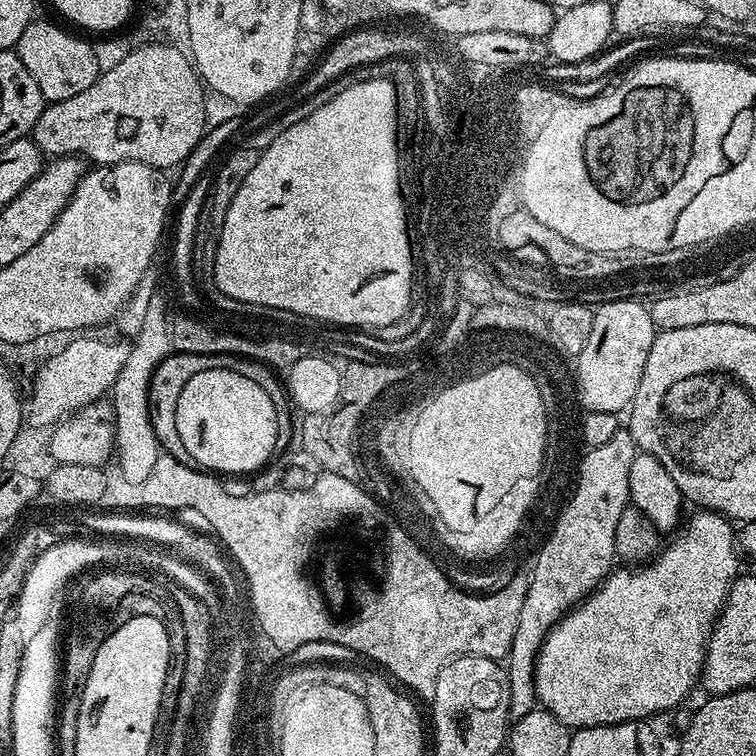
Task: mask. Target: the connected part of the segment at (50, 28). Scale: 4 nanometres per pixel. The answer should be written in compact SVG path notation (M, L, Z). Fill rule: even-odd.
M33 18L26 30L22 30L22 38L18 38L14 51L22 66L30 70L30 78L38 82L38 90L42 90L45 101L62 102L94 86L102 71L102 63L96 57L95 50L82 37L40 19Z

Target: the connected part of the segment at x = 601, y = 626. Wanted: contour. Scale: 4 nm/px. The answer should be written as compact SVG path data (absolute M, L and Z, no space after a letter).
M696 510L693 513L693 516L689 520L687 517L679 531L671 537L673 540L669 542L668 548L667 544L661 547L654 558L641 563L639 566L624 566L621 572L619 570L609 572L608 576L593 592L588 593L572 611L567 612L548 632L548 636L544 639L544 645L540 648L540 657L536 659L536 698L539 707L550 714L554 714L554 718L562 721L569 730L621 724L627 720L647 721L652 718L648 716L656 716L659 712L668 712L671 708L678 707L691 694L692 687L697 687L700 672L704 669L704 649L708 647L708 639L712 633L712 627L716 625L716 617L724 609L728 592L741 571L742 560L738 555L737 533L727 516L707 510Z

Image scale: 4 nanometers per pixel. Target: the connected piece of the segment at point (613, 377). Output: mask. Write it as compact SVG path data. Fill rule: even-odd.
M623 300L599 305L594 311L594 326L590 330L590 338L586 346L582 346L576 359L576 395L580 398L581 408L590 412L623 413L631 405L638 390L638 382L642 382L642 370L646 370L646 358L657 335L658 329L652 320L652 313L641 301Z

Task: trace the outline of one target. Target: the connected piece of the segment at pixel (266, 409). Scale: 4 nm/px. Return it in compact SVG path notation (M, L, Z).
M225 368L194 374L178 398L177 428L183 445L199 467L220 472L252 472L272 456L280 424L270 394L258 382Z

